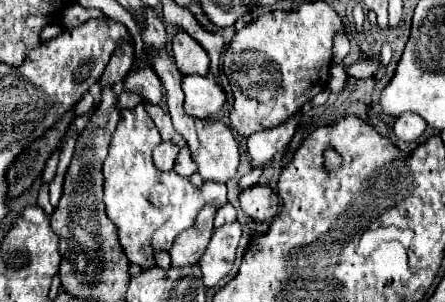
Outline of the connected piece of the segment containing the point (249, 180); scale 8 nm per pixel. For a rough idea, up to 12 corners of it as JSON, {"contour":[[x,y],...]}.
{"contour":[[253,168],[239,180],[239,190],[255,186],[261,168]]}

